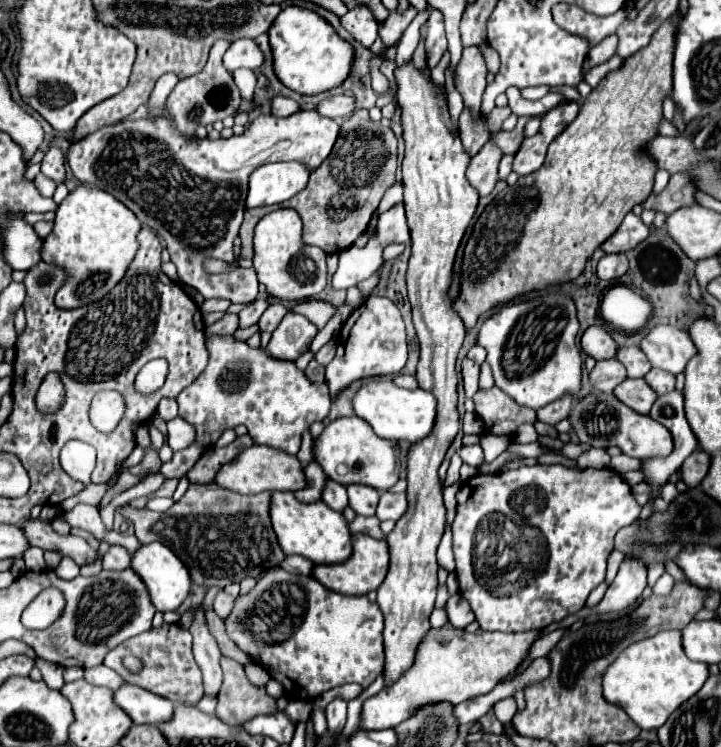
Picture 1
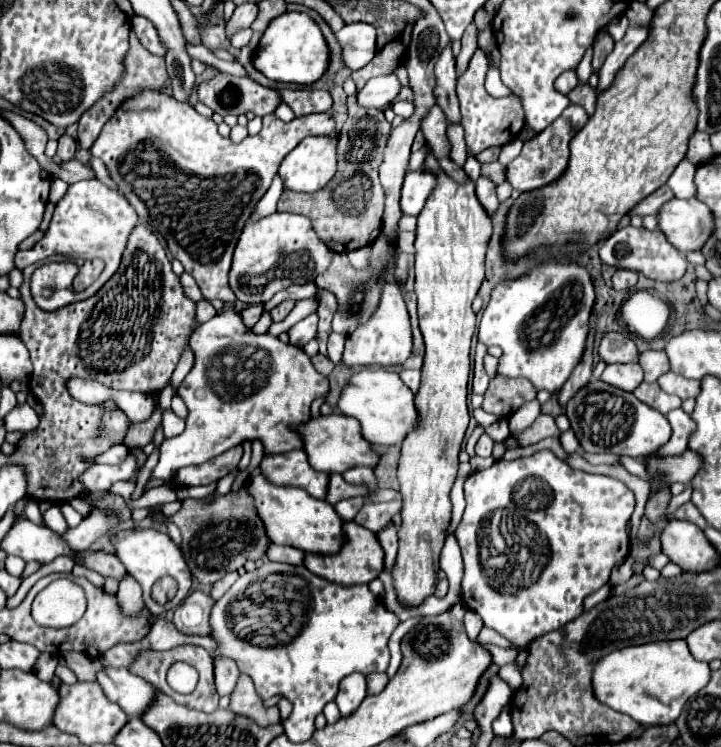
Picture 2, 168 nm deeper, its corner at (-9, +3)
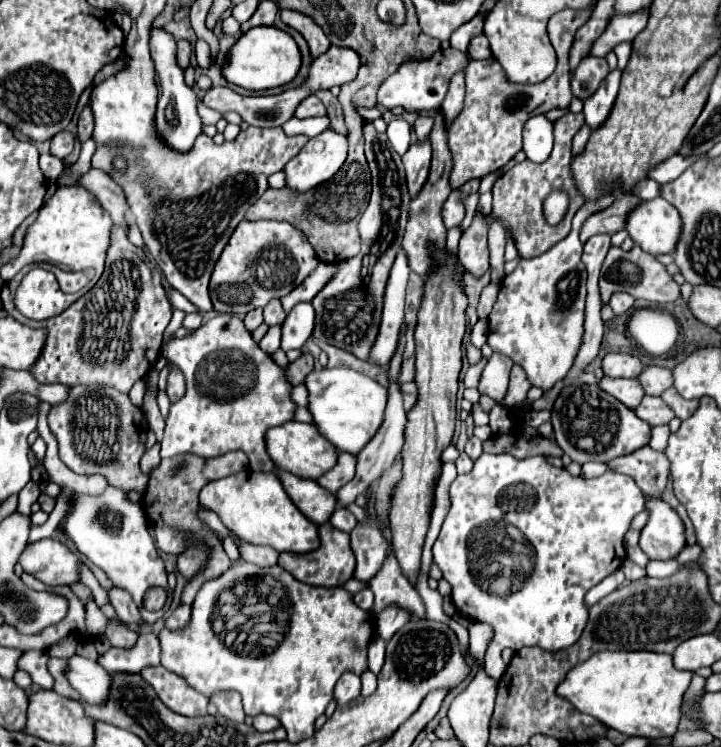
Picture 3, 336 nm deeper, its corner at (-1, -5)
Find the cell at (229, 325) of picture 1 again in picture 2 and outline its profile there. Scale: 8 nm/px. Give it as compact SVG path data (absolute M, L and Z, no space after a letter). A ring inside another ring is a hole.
M263 303L261 305L253 305L253 307L247 307L247 309L243 309L241 311L241 317L243 317L243 323L247 325L247 327L253 327L257 321L259 321L259 317L263 315Z

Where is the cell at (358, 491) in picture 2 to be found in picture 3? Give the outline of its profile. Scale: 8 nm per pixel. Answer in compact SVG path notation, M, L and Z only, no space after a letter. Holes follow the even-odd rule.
M401 337L401 339L399 339L397 353L393 355L393 359L391 359L391 363L389 363L391 385L389 385L389 401L387 401L385 423L383 423L383 427L377 431L377 435L371 439L371 443L367 443L367 447L363 447L363 451L357 455L357 475L355 475L347 485L343 485L343 487L335 493L337 503L339 503L341 507L347 507L347 505L355 503L357 495L365 495L367 489L369 489L371 485L375 485L375 483L381 479L383 471L393 465L395 457L399 455L399 451L401 451L401 447L403 447L403 427L405 427L407 417L405 417L405 409L403 409L403 399L401 399L399 383L395 381L397 375L399 375L399 367L401 367L401 353L403 353L403 347L405 347L405 339Z

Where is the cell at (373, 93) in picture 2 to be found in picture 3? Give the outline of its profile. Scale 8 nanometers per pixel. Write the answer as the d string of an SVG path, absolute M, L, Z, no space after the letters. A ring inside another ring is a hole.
M443 47L437 53L431 55L427 61L407 61L399 67L397 73L387 77L379 91L377 91L377 105L385 109L393 109L397 105L403 105L407 111L421 111L421 109L439 109L443 103L443 97L447 93L449 79L455 71L465 69L469 63L469 57L453 47Z

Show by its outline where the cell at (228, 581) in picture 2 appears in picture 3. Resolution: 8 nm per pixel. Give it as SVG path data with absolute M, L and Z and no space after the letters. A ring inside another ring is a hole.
M235 451L235 453L225 453L221 455L219 459L197 459L197 457L187 457L187 459L179 459L179 457L173 457L173 459L163 459L161 465L151 473L149 477L149 485L147 485L147 491L145 491L145 497L143 497L143 511L147 513L149 521L155 523L153 529L155 529L155 543L161 551L165 553L175 553L179 555L185 547L185 541L181 535L175 533L175 529L181 529L181 531L191 531L195 533L195 537L199 537L201 541L207 541L209 545L213 545L213 557L211 561L201 569L201 573L197 577L193 577L185 589L183 589L183 597L181 601L191 605L195 601L195 595L199 591L199 587L203 583L207 583L207 579L215 579L219 575L223 575L223 571L227 571L231 567L231 561L229 557L225 555L223 551L223 545L221 545L221 539L203 523L197 519L197 503L199 503L199 491L205 483L209 481L215 481L215 479L221 479L221 477L227 477L227 475L233 475L237 471L243 471L245 467L249 465L249 459L243 451Z

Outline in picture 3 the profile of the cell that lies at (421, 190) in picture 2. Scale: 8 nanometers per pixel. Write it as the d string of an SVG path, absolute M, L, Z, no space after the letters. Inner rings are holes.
M429 139L425 143L413 143L409 151L403 155L403 165L407 173L407 189L411 199L419 195L419 187L427 183L427 167L431 167L431 145Z

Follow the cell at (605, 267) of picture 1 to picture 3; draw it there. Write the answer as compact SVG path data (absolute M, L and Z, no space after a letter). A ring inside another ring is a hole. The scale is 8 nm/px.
M625 291L611 295L611 301L609 301L609 305L611 305L611 309L613 309L615 315L621 315L621 313L625 313L627 309L631 309L633 303L635 303L635 299L633 299L631 295L627 295Z

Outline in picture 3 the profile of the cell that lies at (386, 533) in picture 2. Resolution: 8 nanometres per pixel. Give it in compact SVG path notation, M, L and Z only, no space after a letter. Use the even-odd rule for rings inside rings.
M393 553L387 555L379 575L375 575L375 579L371 579L369 587L375 593L373 613L379 613L383 607L395 603L395 605L411 611L413 617L425 619L423 601L421 601L419 593L415 591L415 587L403 577L401 567L397 563L397 557Z

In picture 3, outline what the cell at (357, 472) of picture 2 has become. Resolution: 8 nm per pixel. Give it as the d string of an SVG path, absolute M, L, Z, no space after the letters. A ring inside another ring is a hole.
M341 453L337 465L335 465L331 471L327 471L325 475L321 475L321 477L317 479L317 483L319 483L321 487L325 487L327 491L335 493L335 491L339 491L347 481L351 481L353 477L355 477L355 455Z

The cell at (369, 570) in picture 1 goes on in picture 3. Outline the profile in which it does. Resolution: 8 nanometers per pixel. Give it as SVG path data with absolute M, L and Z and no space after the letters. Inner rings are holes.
M329 523L319 525L319 537L321 537L321 547L307 553L307 555L295 555L295 553L281 553L279 565L287 569L295 579L307 583L307 585L317 585L317 587L339 587L345 585L349 579L353 579L355 571L355 553L351 551L349 543L349 533L339 531L331 527Z

